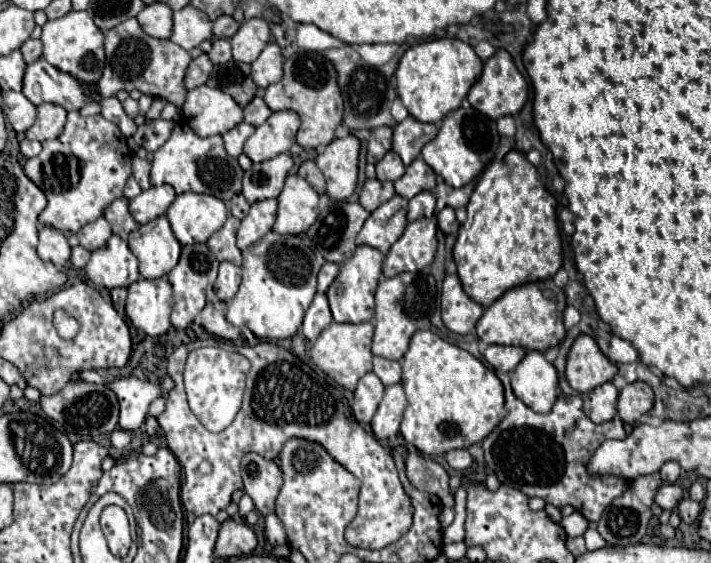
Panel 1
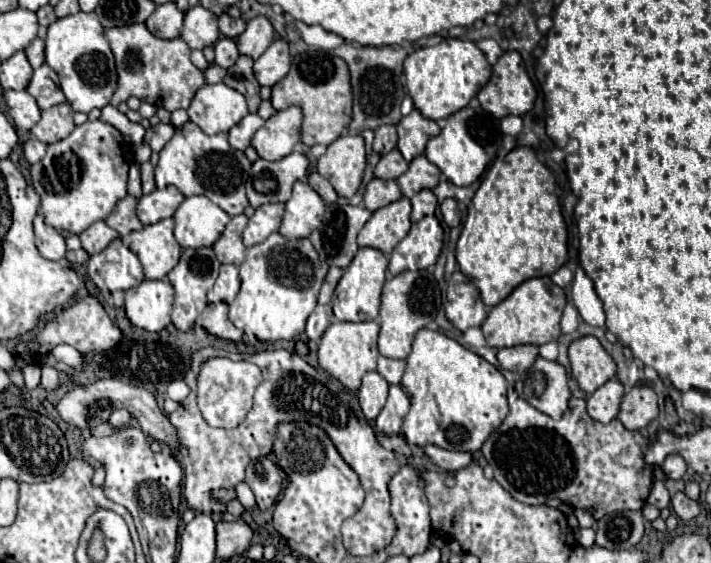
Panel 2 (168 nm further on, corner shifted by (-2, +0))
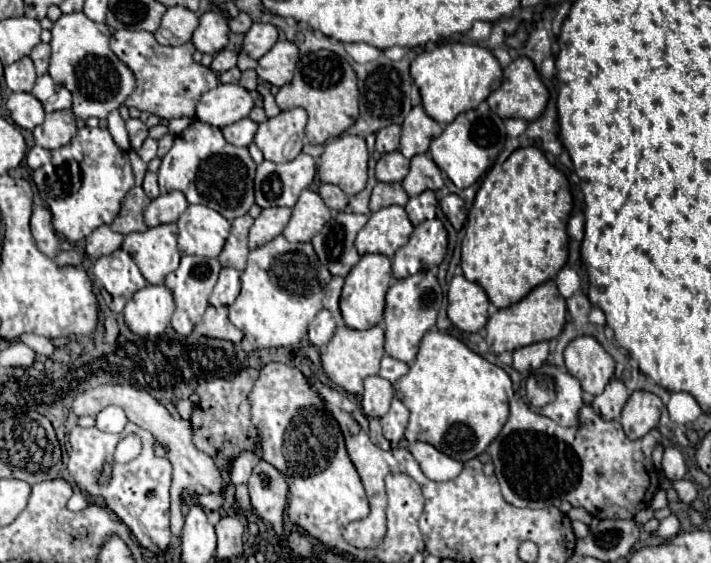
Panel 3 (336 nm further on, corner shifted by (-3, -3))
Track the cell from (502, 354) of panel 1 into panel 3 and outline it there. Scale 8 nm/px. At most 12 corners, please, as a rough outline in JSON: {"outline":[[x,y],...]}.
{"outline":[[549,341],[513,351],[519,373],[535,371],[547,361]]}

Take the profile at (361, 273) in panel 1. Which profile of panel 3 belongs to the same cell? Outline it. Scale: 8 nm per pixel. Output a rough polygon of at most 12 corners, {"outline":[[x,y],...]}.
{"outline":[[363,255],[345,277],[341,315],[351,329],[383,319],[391,261]]}

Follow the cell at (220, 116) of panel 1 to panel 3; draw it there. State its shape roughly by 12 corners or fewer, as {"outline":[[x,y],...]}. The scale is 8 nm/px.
{"outline":[[237,83],[201,97],[197,119],[223,129],[245,119],[255,101]]}

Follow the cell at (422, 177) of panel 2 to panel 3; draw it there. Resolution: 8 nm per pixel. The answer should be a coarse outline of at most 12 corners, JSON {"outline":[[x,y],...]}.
{"outline":[[415,155],[401,185],[409,197],[441,189],[443,175],[429,155]]}

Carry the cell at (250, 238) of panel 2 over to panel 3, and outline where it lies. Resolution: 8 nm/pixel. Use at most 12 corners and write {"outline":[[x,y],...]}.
{"outline":[[289,207],[263,209],[249,231],[249,249],[283,233]]}

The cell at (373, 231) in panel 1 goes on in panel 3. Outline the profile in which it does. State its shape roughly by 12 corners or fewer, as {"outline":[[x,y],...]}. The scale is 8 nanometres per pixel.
{"outline":[[403,207],[371,213],[359,231],[359,255],[393,257],[413,225]]}

